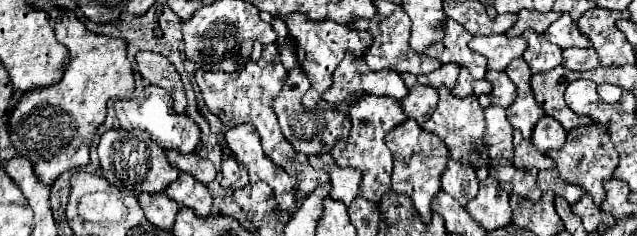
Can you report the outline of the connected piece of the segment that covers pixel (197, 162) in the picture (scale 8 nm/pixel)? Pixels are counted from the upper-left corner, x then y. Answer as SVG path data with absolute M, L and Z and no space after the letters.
M166 150L166 156L168 156L168 162L174 168L178 168L180 172L192 174L202 184L208 184L208 182L212 182L216 178L214 164L210 160L198 156L198 154L186 154L186 156L182 156L176 150Z

